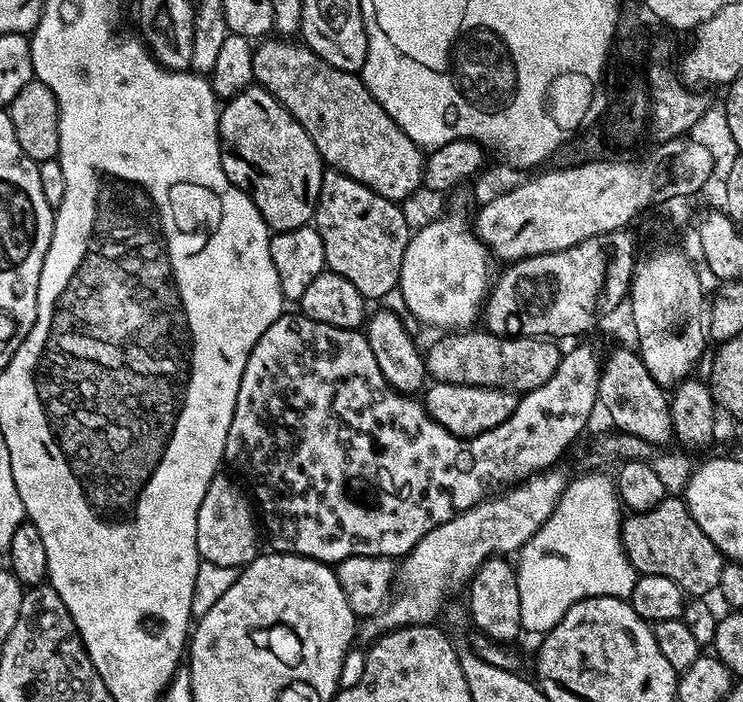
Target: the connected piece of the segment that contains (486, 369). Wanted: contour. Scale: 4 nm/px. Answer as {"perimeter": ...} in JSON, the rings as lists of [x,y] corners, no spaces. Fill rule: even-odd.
{"perimeter":[[[456,330],[426,348],[426,372],[441,384],[465,384],[475,388],[505,388],[523,394],[542,386],[558,370],[562,355],[557,341],[538,336],[495,336],[493,332]]]}

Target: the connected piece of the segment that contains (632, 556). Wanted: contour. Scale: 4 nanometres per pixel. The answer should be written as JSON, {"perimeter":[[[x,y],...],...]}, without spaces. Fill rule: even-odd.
{"perimeter":[[[666,498],[650,510],[625,515],[620,525],[620,540],[624,544],[628,561],[632,563],[632,567],[639,575],[662,574],[662,578],[670,578],[670,582],[674,582],[692,598],[704,598],[708,596],[707,592],[715,593],[719,589],[722,570],[726,563],[725,553],[720,552],[718,546],[710,542],[710,538],[706,538],[702,526],[694,522],[687,503],[683,499]]]}

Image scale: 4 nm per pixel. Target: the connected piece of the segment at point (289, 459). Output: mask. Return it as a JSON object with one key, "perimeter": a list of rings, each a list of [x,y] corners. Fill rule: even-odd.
{"perimeter":[[[282,314],[282,315],[281,315],[281,316],[279,316],[279,318],[277,318],[277,319],[276,319],[276,320],[275,320],[275,322],[273,322],[273,324],[272,324],[272,325],[271,325],[271,326],[270,326],[270,330],[266,330],[266,334],[262,334],[262,338],[258,338],[258,342],[257,342],[257,343],[256,343],[256,345],[255,345],[255,346],[254,346],[254,350],[250,350],[250,354],[249,354],[249,355],[248,355],[248,361],[247,361],[247,362],[246,362],[246,370],[245,370],[245,371],[244,371],[244,373],[243,373],[243,374],[242,374],[242,378],[241,378],[241,379],[240,379],[240,385],[239,385],[239,386],[238,386],[238,402],[237,402],[237,403],[236,403],[236,405],[235,405],[235,406],[234,406],[234,418],[233,418],[233,419],[232,419],[232,421],[231,421],[231,422],[230,422],[230,434],[226,434],[226,446],[225,446],[225,447],[224,447],[224,459],[225,459],[225,461],[226,461],[226,464],[227,464],[227,467],[229,467],[229,466],[230,466],[230,467],[232,467],[232,468],[233,468],[233,470],[234,470],[234,471],[236,471],[236,472],[237,472],[237,474],[238,474],[238,475],[240,475],[240,476],[241,476],[241,478],[242,478],[242,479],[244,479],[244,480],[245,480],[245,482],[246,482],[246,483],[248,483],[248,488],[249,488],[249,489],[248,489],[248,488],[247,488],[247,491],[248,491],[248,492],[249,492],[249,493],[250,493],[250,496],[251,496],[251,492],[250,492],[250,491],[252,491],[252,496],[253,496],[253,497],[252,497],[252,496],[251,496],[251,499],[252,499],[252,500],[253,500],[253,501],[254,501],[254,504],[255,504],[255,500],[254,500],[254,499],[256,499],[256,504],[257,504],[257,505],[256,505],[256,504],[255,504],[255,507],[256,507],[256,508],[257,508],[257,509],[258,509],[258,516],[259,516],[259,519],[260,519],[260,520],[261,520],[261,521],[262,521],[262,524],[263,524],[263,520],[262,520],[262,519],[264,519],[264,524],[265,524],[265,526],[266,526],[266,527],[268,527],[268,528],[269,528],[269,532],[268,532],[268,540],[269,540],[269,542],[270,542],[270,543],[272,543],[272,544],[273,544],[273,545],[272,545],[272,546],[271,546],[271,547],[272,547],[272,548],[273,548],[273,549],[275,549],[275,551],[278,551],[278,552],[282,552],[282,553],[285,553],[285,554],[291,554],[291,555],[293,555],[293,556],[304,556],[304,557],[306,557],[306,558],[307,558],[307,560],[319,560],[319,561],[320,561],[320,563],[322,563],[322,564],[326,564],[326,565],[329,565],[329,566],[335,566],[335,565],[337,565],[337,564],[339,564],[339,563],[340,563],[340,561],[341,561],[341,560],[345,560],[345,559],[346,559],[346,558],[350,558],[350,557],[351,557],[351,556],[382,556],[382,557],[385,557],[385,558],[403,558],[403,557],[405,557],[405,556],[407,556],[407,555],[408,555],[408,553],[409,553],[409,552],[411,552],[411,551],[412,551],[412,547],[413,547],[413,546],[415,546],[415,545],[416,545],[416,544],[417,544],[417,542],[419,542],[419,540],[421,540],[421,539],[422,539],[422,538],[423,538],[423,537],[424,537],[424,536],[425,536],[425,535],[426,535],[426,534],[427,534],[427,533],[428,533],[428,532],[429,532],[429,531],[430,531],[430,530],[434,530],[434,529],[435,529],[435,528],[436,528],[436,527],[438,527],[438,525],[439,525],[439,524],[441,524],[441,523],[442,523],[442,522],[446,522],[446,521],[447,521],[447,520],[449,520],[449,518],[450,518],[450,517],[452,517],[452,516],[454,516],[454,515],[456,515],[456,513],[457,513],[457,512],[465,512],[465,511],[466,511],[466,509],[468,509],[468,508],[473,508],[473,506],[475,506],[475,505],[476,505],[476,504],[478,504],[478,503],[480,503],[480,501],[481,501],[481,500],[483,500],[483,499],[485,499],[485,498],[488,498],[488,497],[491,497],[491,496],[492,496],[492,495],[493,495],[493,493],[495,493],[495,492],[496,492],[496,491],[497,491],[497,489],[499,489],[499,488],[500,488],[500,487],[501,487],[501,485],[500,485],[500,486],[499,486],[499,484],[500,484],[500,480],[508,480],[508,481],[507,481],[507,482],[519,482],[519,481],[521,481],[521,480],[527,480],[527,479],[528,479],[528,477],[530,477],[530,476],[534,476],[534,475],[536,475],[536,473],[538,473],[538,472],[540,472],[540,471],[543,471],[543,470],[544,470],[544,469],[543,469],[543,467],[542,467],[542,466],[541,466],[541,464],[540,464],[540,462],[536,462],[536,456],[534,456],[534,454],[530,454],[530,462],[526,462],[526,448],[514,448],[514,446],[510,446],[510,448],[506,448],[506,442],[504,442],[504,448],[502,448],[502,446],[496,446],[496,444],[498,444],[498,429],[496,429],[496,428],[491,428],[491,429],[490,429],[490,430],[489,430],[489,431],[488,431],[488,432],[489,432],[489,434],[490,434],[490,462],[474,462],[474,466],[464,466],[464,439],[465,439],[465,437],[462,437],[462,436],[455,436],[455,435],[454,435],[454,434],[450,434],[450,433],[449,433],[449,432],[448,432],[448,431],[446,431],[446,430],[445,430],[445,429],[444,429],[444,428],[443,428],[443,427],[442,427],[442,426],[441,426],[441,425],[440,425],[440,424],[439,424],[439,423],[438,423],[438,422],[437,422],[437,420],[436,420],[436,419],[434,419],[434,417],[432,417],[432,416],[431,416],[431,414],[429,414],[429,413],[428,413],[428,411],[427,411],[427,410],[425,410],[425,408],[424,408],[424,405],[423,405],[423,403],[421,403],[421,401],[420,401],[420,400],[419,400],[419,399],[416,399],[416,398],[413,398],[413,397],[412,397],[412,396],[411,396],[411,395],[408,395],[408,394],[405,394],[405,393],[403,393],[403,392],[395,392],[395,391],[394,391],[394,389],[392,389],[392,387],[390,387],[390,386],[389,386],[389,384],[388,384],[388,383],[387,383],[387,382],[386,382],[386,378],[382,378],[382,370],[378,370],[378,362],[374,362],[374,350],[370,350],[370,342],[369,342],[369,341],[368,341],[368,338],[367,338],[367,335],[365,335],[365,333],[364,333],[364,332],[363,332],[363,331],[360,331],[360,330],[357,330],[357,329],[355,329],[355,328],[339,328],[339,327],[338,327],[338,326],[328,326],[328,325],[327,325],[327,324],[326,324],[326,322],[314,322],[314,321],[313,321],[313,320],[311,320],[311,319],[310,319],[310,318],[309,318],[309,317],[308,317],[308,316],[306,316],[306,315],[303,315],[303,314],[295,314],[295,315],[296,315],[296,316],[288,316],[288,315],[289,315],[289,314]]]}

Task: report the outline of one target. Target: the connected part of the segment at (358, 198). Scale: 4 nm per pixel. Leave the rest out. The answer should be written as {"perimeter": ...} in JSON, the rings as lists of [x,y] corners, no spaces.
{"perimeter":[[[328,170],[318,194],[314,227],[322,238],[327,271],[342,274],[342,278],[354,282],[365,301],[380,300],[397,291],[402,258],[410,239],[399,203],[382,198],[354,178]]]}

